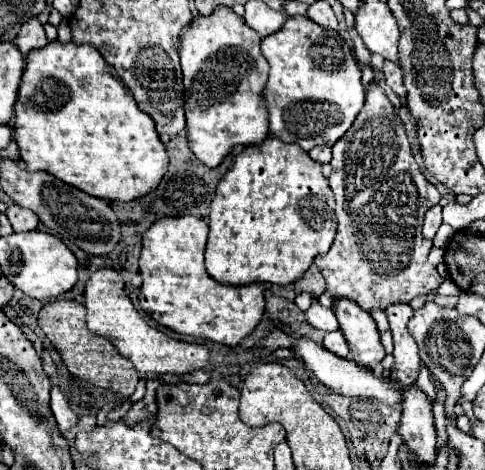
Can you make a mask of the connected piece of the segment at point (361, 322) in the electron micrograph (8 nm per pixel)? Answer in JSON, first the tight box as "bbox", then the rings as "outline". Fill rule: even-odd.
{"bbox":[334,299,386,365],"outline":[[[338,299],[338,303],[334,305],[334,313],[338,317],[340,331],[348,341],[350,357],[360,361],[360,365],[378,365],[384,359],[386,351],[380,343],[376,323],[370,313],[362,311],[356,303],[344,299]]]}

